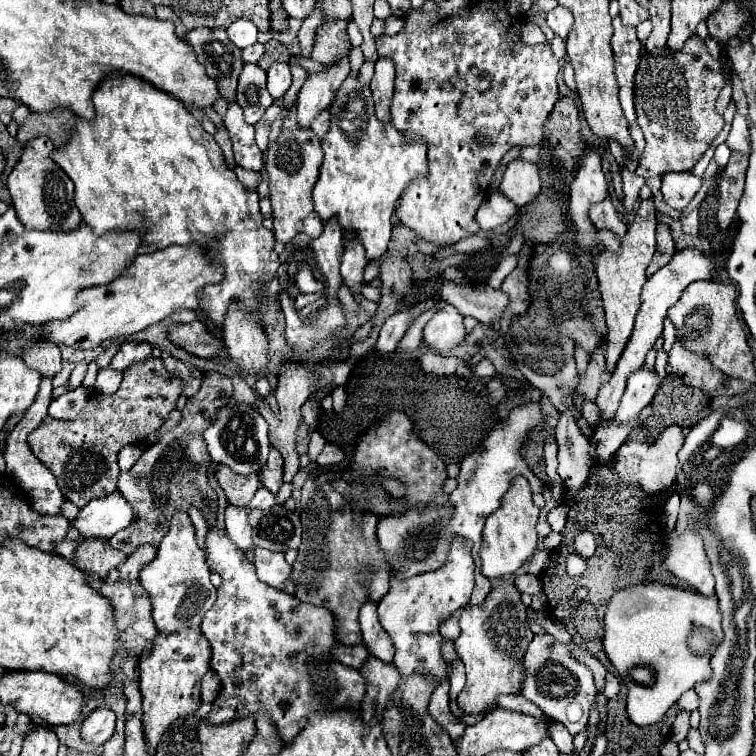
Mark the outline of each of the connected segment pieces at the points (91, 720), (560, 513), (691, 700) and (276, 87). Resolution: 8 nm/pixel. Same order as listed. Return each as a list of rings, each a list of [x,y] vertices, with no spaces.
[[[104,705],[94,709],[90,717],[84,719],[82,723],[82,739],[92,745],[106,743],[114,733],[114,721],[116,721],[116,715],[110,707]]]
[[[558,505],[558,507],[552,509],[550,513],[548,513],[548,525],[552,527],[552,531],[556,531],[556,533],[560,533],[562,529],[564,529],[566,524],[566,513],[568,513],[568,509],[564,507],[564,505]]]
[[[688,691],[682,695],[682,699],[678,701],[678,709],[680,711],[694,711],[698,707],[698,695],[696,691]]]
[[[272,63],[268,69],[268,93],[274,99],[280,99],[292,85],[292,75],[288,63]]]

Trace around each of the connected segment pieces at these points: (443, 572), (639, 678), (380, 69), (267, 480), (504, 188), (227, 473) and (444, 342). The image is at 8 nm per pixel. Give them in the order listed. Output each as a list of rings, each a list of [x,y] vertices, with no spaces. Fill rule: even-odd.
[[[454,539],[450,555],[438,571],[416,575],[408,581],[398,581],[390,577],[390,591],[378,603],[378,617],[382,627],[394,641],[396,657],[394,665],[400,675],[424,673],[424,675],[444,675],[444,659],[440,655],[440,633],[438,625],[444,615],[454,613],[456,609],[468,605],[472,589],[474,589],[474,559],[472,559],[472,543],[468,539]]]
[[[640,667],[640,669],[632,671],[632,679],[634,679],[636,683],[639,683],[638,685],[642,684],[642,687],[652,687],[654,684],[654,672],[651,669],[644,669],[644,667]]]
[[[380,57],[376,61],[376,71],[374,71],[370,89],[374,95],[378,119],[388,121],[390,119],[390,101],[392,101],[392,91],[394,91],[394,63],[392,63],[392,59]]]
[[[272,447],[270,455],[268,455],[268,463],[262,467],[260,471],[262,477],[262,485],[272,491],[278,493],[280,485],[282,485],[282,455]]]
[[[524,159],[510,161],[504,171],[504,177],[502,177],[498,191],[504,197],[508,197],[516,207],[528,205],[540,193],[538,167],[534,163],[524,161]]]
[[[216,465],[216,479],[226,493],[228,503],[240,507],[246,505],[254,497],[256,489],[260,487],[258,475],[236,475],[230,467],[224,465]]]
[[[446,305],[442,311],[436,311],[434,317],[426,323],[422,341],[434,351],[442,353],[462,343],[464,337],[466,331],[464,331],[462,315],[452,305]]]

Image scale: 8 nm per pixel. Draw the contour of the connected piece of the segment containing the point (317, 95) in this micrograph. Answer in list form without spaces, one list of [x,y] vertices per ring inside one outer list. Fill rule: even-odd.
[[[350,53],[340,59],[340,63],[332,63],[332,67],[324,67],[324,71],[310,73],[298,93],[298,125],[310,127],[310,121],[326,109],[340,83],[350,73]]]

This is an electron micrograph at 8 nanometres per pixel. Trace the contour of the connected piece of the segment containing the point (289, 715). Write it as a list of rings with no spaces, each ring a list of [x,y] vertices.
[[[216,521],[208,525],[206,551],[206,563],[210,571],[222,577],[218,599],[204,615],[200,625],[202,633],[212,645],[210,665],[222,681],[222,691],[212,703],[212,711],[206,719],[210,723],[226,723],[238,717],[254,717],[256,711],[264,709],[276,723],[282,741],[290,743],[306,725],[308,715],[316,709],[360,709],[360,701],[366,691],[364,677],[356,669],[344,667],[328,657],[330,647],[336,643],[332,635],[332,613],[324,607],[300,603],[294,595],[282,593],[262,583],[254,573],[254,565],[246,559],[246,553],[240,551],[240,547],[232,543],[232,539],[228,539],[228,533],[224,529],[218,529]]]

